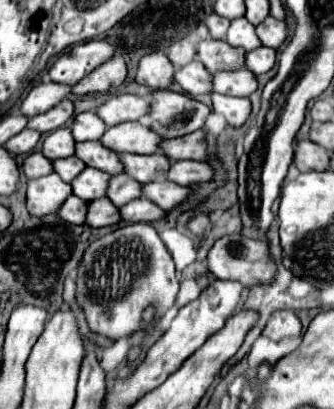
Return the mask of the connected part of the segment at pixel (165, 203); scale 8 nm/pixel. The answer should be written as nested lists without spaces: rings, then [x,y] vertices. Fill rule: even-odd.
[[[153,181],[153,183],[143,185],[143,197],[151,199],[153,203],[157,203],[165,211],[171,211],[173,207],[181,205],[191,195],[193,195],[191,187],[173,185],[173,181]]]

